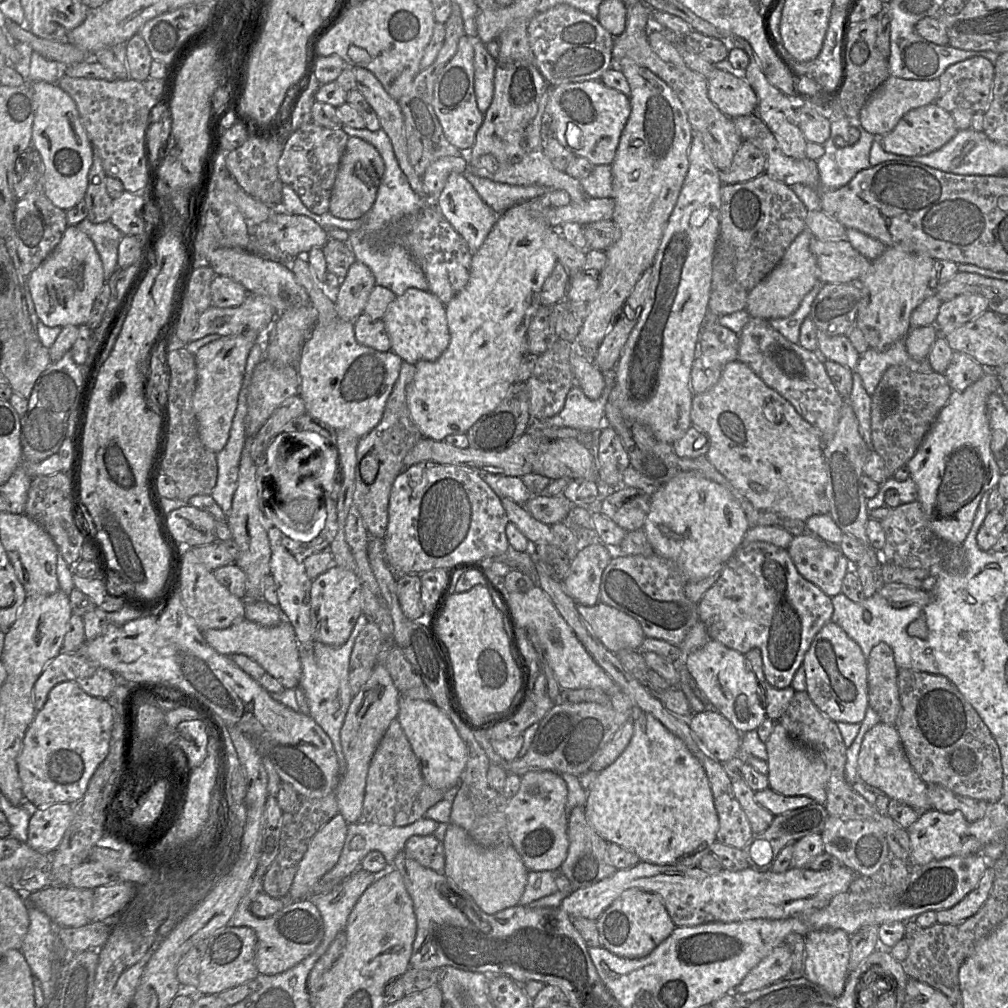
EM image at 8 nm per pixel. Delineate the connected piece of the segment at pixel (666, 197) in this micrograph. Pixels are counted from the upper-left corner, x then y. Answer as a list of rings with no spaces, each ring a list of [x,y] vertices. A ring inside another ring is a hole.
[[[628,58],[620,61],[617,71],[622,72],[629,83],[631,105],[629,118],[611,163],[611,198],[615,203],[611,220],[618,228],[618,239],[605,251],[607,262],[599,275],[599,287],[595,298],[588,303],[588,313],[577,337],[578,348],[586,353],[595,353],[611,326],[614,314],[623,306],[641,275],[653,265],[663,231],[689,169],[688,154],[694,134],[682,103],[664,81]]]

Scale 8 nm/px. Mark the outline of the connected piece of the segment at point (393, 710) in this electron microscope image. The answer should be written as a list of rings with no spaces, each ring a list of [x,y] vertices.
[[[376,664],[370,677],[359,692],[353,696],[348,707],[340,729],[340,743],[346,761],[346,769],[341,774],[334,791],[338,812],[347,824],[355,823],[361,819],[369,764],[390,722],[397,718],[399,693],[385,664]]]

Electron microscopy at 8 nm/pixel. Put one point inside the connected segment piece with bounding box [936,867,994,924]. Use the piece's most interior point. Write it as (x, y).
(970, 904)

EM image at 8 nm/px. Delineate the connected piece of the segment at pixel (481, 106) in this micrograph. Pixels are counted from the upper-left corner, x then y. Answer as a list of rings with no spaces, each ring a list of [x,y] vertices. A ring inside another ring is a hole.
[[[469,37],[474,50],[474,92],[478,109],[485,114],[494,91],[496,60],[485,49],[478,37]]]

